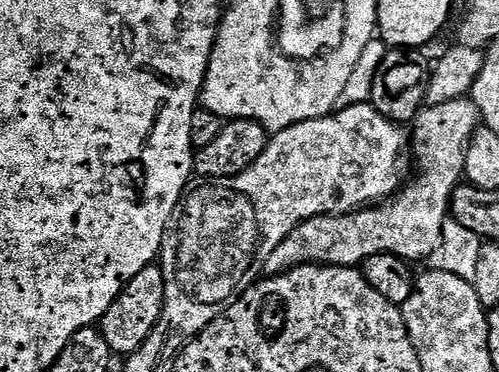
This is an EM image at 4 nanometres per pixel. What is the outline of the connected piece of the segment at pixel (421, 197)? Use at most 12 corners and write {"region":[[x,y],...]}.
{"region":[[472,98],[411,124],[425,172],[396,195],[303,221],[264,274],[428,257],[482,126]]}

